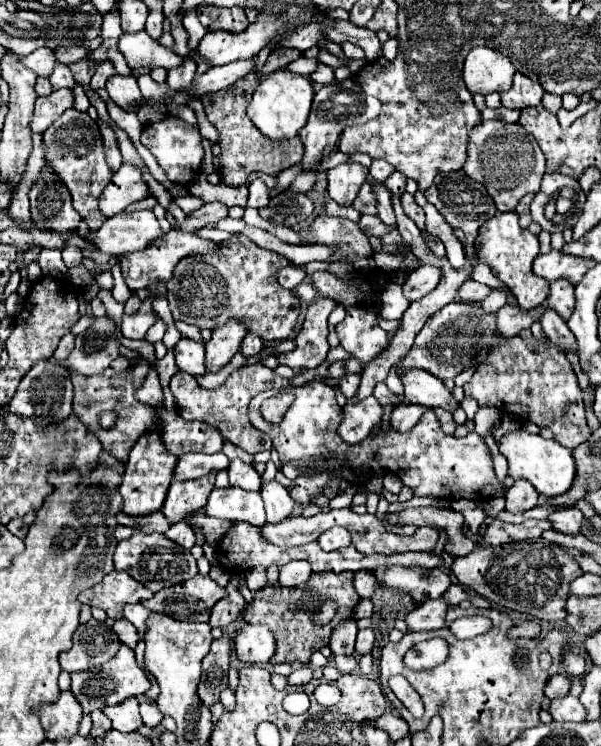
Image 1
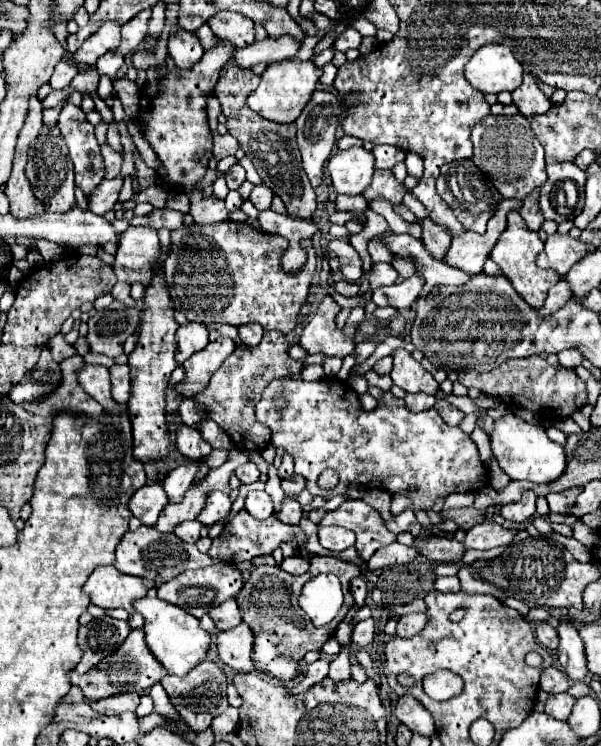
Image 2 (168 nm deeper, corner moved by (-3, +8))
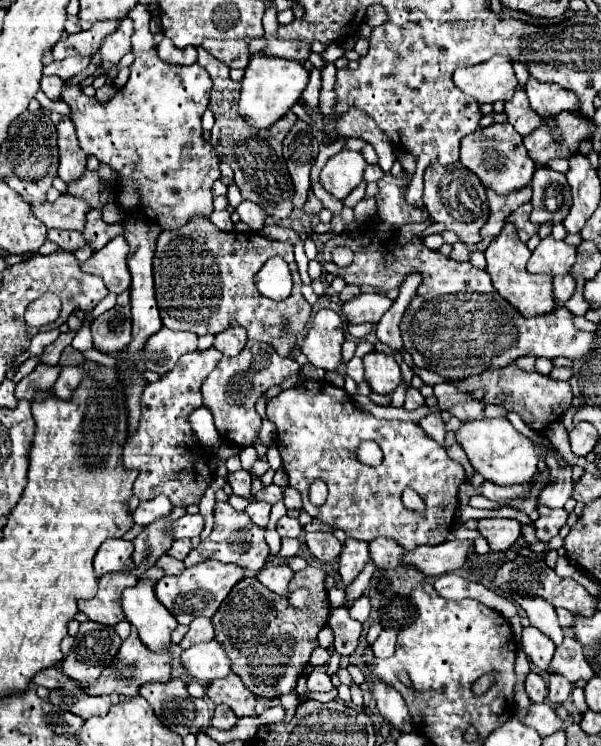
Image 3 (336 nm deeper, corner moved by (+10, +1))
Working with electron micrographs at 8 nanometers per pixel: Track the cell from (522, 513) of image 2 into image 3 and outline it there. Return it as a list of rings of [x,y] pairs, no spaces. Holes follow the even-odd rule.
[[[479,519],[477,529],[493,551],[507,551],[521,535],[521,523],[517,519]]]

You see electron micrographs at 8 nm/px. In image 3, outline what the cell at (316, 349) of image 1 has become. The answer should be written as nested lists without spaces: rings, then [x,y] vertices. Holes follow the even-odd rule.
[[[319,309],[301,341],[301,353],[325,371],[333,371],[341,363],[343,321],[333,309]]]

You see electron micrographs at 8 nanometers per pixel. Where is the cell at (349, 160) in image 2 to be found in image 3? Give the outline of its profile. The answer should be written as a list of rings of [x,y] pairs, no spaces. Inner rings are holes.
[[[343,149],[325,163],[319,181],[335,199],[345,199],[363,181],[365,167],[367,161],[361,157],[361,153]]]

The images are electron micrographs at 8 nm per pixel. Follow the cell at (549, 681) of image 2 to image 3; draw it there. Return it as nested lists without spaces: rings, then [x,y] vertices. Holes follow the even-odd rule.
[[[529,673],[525,679],[525,691],[533,703],[541,703],[547,697],[547,685],[539,673]]]

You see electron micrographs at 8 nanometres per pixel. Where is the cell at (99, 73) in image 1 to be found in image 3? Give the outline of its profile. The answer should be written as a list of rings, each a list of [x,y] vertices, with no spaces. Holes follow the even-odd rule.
[[[127,17],[123,19],[121,27],[115,33],[103,39],[103,45],[97,51],[97,55],[101,57],[97,67],[103,69],[105,73],[117,69],[121,57],[131,51],[131,35],[133,35],[133,21]]]

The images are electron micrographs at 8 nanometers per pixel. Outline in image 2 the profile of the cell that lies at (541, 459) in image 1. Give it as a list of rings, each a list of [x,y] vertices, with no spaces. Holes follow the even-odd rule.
[[[504,414],[494,420],[494,430],[490,432],[490,444],[498,466],[510,480],[528,480],[536,484],[546,484],[556,480],[566,468],[566,454],[560,444],[548,440],[546,430],[540,424],[528,424],[516,414]]]

